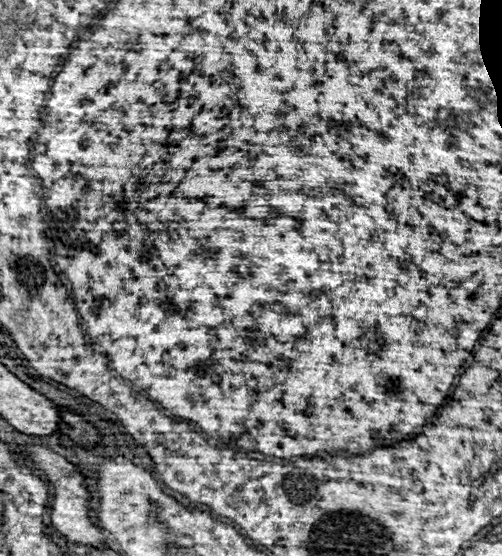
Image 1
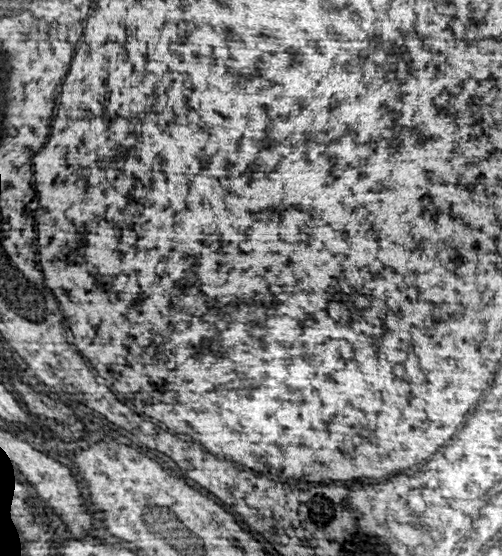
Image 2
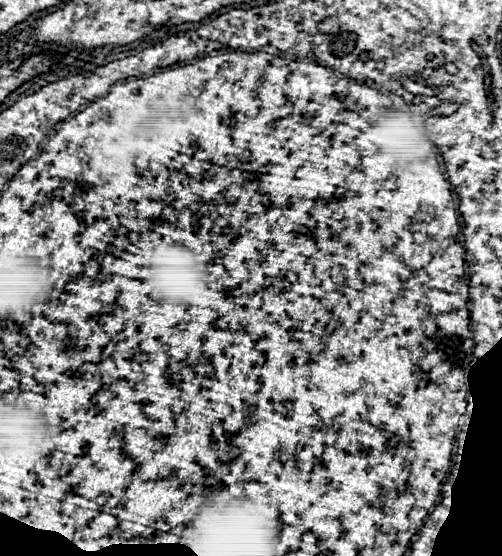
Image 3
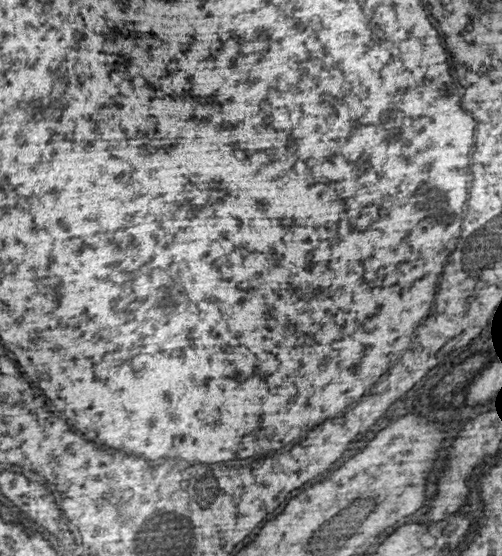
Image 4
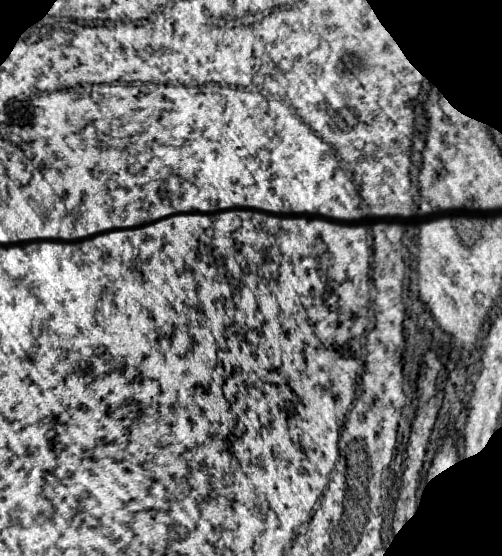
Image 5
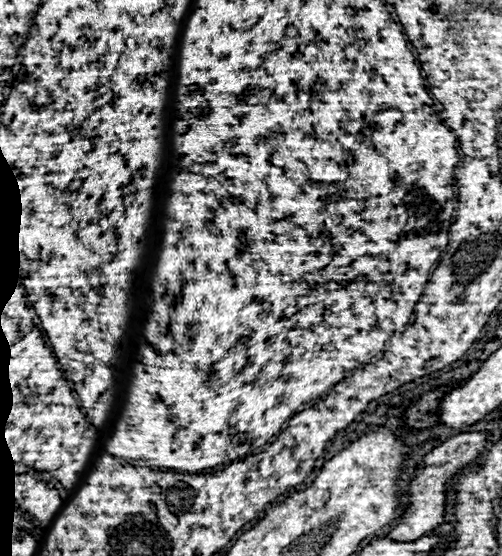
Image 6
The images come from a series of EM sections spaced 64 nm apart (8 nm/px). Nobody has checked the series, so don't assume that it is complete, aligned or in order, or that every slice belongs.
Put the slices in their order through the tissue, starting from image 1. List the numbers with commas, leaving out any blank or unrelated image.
1, 6, 4, 2, 5, 3

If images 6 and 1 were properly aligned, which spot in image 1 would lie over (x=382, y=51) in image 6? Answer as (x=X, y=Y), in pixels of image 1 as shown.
(x=94, y=65)

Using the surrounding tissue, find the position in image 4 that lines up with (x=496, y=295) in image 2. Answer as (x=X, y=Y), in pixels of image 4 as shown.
(x=6, y=297)

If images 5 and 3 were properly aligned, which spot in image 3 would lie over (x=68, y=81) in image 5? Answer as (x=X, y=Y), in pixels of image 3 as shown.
(x=474, y=284)

